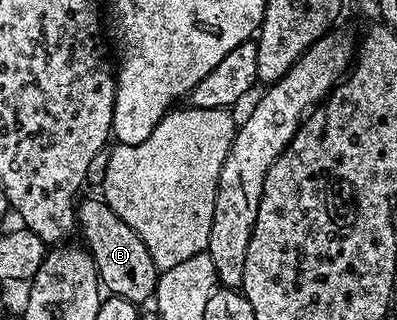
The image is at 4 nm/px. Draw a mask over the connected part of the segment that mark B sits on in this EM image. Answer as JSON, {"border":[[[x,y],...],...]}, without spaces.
{"border":[[[99,196],[88,197],[79,202],[76,206],[76,223],[78,226],[79,236],[84,236],[83,244],[91,253],[94,263],[96,264],[96,274],[100,277],[100,284],[111,296],[121,297],[127,301],[143,303],[144,300],[151,298],[156,292],[156,282],[158,270],[154,259],[150,259],[150,251],[146,251],[146,243],[138,239],[138,235]]]}

